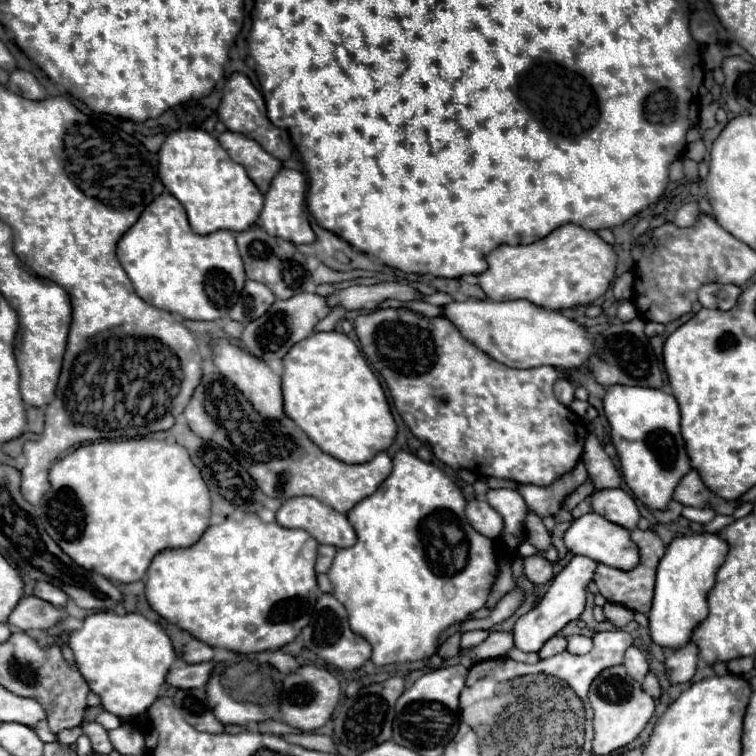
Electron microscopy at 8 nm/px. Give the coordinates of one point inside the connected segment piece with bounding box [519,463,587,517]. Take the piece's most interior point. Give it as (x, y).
(544, 501)

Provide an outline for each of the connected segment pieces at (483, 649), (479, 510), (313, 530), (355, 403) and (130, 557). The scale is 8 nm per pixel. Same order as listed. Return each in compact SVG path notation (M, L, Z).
M491 631L489 637L475 649L465 651L473 661L485 661L485 659L495 659L495 657L505 657L507 651L513 647L513 633L509 631Z
M479 499L467 503L467 515L469 515L469 523L491 541L495 541L505 527L501 515L493 507L489 507L485 501L479 501Z
M291 497L277 511L277 523L289 529L305 529L319 543L351 547L357 541L355 529L345 513L321 503L315 497Z
M339 331L313 333L309 339L295 343L283 357L283 411L293 419L307 437L325 453L345 463L365 463L379 451L385 451L397 433L389 403L375 373L367 367L357 345Z
M127 439L127 441L99 441L99 443L87 443L79 449L75 449L73 453L65 455L63 459L55 461L53 467L49 469L49 483L51 489L45 493L45 497L41 499L41 509L45 515L45 531L49 533L49 537L65 551L65 555L69 555L79 567L85 567L87 571L99 573L111 581L117 583L135 583L141 581L147 573L149 563L153 561L153 557L165 549L185 549L191 547L193 543L197 543L197 539L201 539L201 535L205 533L205 529L209 527L209 489L205 487L205 481L201 479L201 471L197 471L197 467L193 467L189 453L177 445L177 443L169 443L169 441L155 441L155 439Z

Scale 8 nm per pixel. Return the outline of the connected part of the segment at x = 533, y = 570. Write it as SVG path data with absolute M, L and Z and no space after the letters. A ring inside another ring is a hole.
M539 553L539 555L533 555L533 557L525 557L525 565L523 565L523 571L527 575L527 579L535 585L545 585L553 579L553 569L551 569L551 563Z

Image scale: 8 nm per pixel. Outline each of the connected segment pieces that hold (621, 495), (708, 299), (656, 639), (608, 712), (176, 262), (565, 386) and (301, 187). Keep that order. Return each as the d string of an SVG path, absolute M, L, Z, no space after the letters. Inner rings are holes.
M603 489L591 495L593 511L605 517L611 523L617 523L629 531L637 529L639 523L639 509L635 499L625 493L623 489Z
M707 283L699 289L699 303L707 309L731 309L739 295L741 295L741 287L737 285Z
M693 533L671 541L657 567L655 597L649 611L649 635L655 645L677 651L691 641L697 625L709 615L707 595L715 585L715 575L723 565L725 555L727 543L711 533Z
M611 667L601 671L601 675L591 683L589 701L595 711L595 717L593 717L593 725L595 725L593 753L595 755L607 755L631 743L645 729L645 725L649 723L655 711L655 699L649 693L645 693L641 683L629 677L623 667Z
M167 191L153 199L153 203L149 203L149 207L145 207L141 213L139 221L119 239L117 257L141 299L157 309L165 309L195 321L213 321L225 317L233 303L237 303L247 279L237 251L235 235L231 231L215 231L209 235L193 233L183 205Z
M559 379L557 383L555 383L555 397L563 403L563 405L569 405L575 397L573 397L573 385L567 381L567 379Z
M281 169L277 173L277 177L273 179L267 195L265 195L265 205L263 211L259 215L261 227L269 233L269 235L277 235L281 239L289 239L295 245L303 245L303 243L315 243L315 233L309 225L309 219L305 215L305 177L299 171L293 169Z

